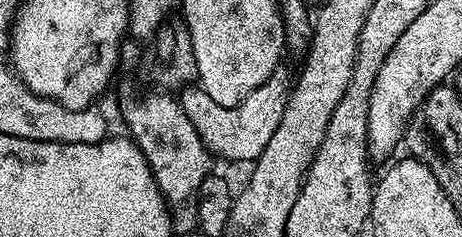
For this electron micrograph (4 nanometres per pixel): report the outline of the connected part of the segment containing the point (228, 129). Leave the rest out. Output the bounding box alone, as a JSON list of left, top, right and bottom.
[192,66,291,162]

